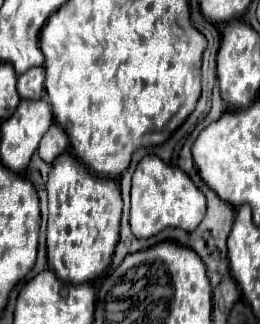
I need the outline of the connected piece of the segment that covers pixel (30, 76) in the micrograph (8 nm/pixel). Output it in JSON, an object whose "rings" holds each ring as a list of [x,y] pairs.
{"rings":[[[31,67],[23,75],[17,77],[17,91],[21,99],[43,99],[43,83],[45,83],[45,69]]]}

